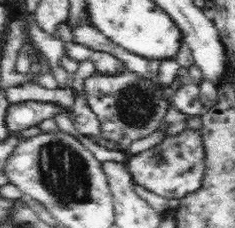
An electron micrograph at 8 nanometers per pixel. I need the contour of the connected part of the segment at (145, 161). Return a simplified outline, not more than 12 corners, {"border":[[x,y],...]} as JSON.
{"border":[[202,130],[166,134],[130,156],[135,183],[165,199],[201,185]]}

